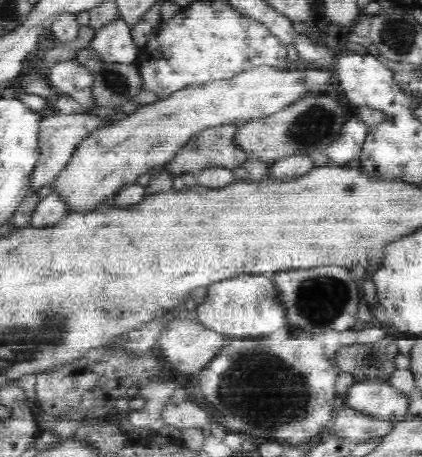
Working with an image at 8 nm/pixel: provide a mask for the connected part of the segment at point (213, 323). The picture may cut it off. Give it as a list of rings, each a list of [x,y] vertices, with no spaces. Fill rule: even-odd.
[[[240,274],[210,284],[205,301],[191,315],[206,329],[233,338],[258,338],[284,325],[269,274]]]

